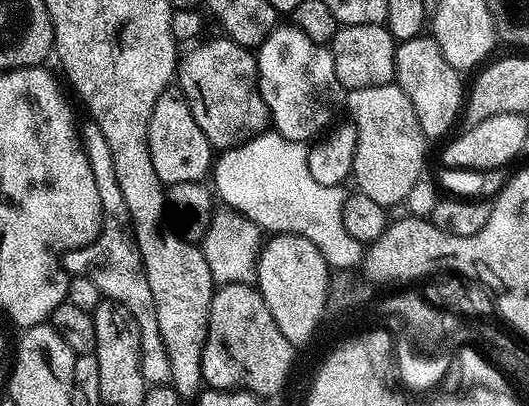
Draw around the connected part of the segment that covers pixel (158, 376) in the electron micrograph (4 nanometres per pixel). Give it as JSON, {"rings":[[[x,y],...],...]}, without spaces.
{"rings":[[[91,121],[80,124],[79,134],[85,144],[87,159],[91,165],[91,173],[95,173],[95,185],[99,188],[99,201],[103,209],[101,232],[87,245],[74,251],[67,251],[61,256],[61,263],[71,277],[82,275],[91,280],[99,289],[102,297],[115,301],[135,317],[139,325],[139,369],[143,373],[146,384],[164,387],[171,377],[171,361],[167,358],[167,349],[163,345],[163,337],[159,337],[159,317],[155,317],[155,297],[151,293],[151,285],[147,285],[147,273],[143,269],[143,257],[139,253],[139,245],[133,236],[133,222],[127,213],[127,201],[123,201],[123,189],[119,189],[119,180],[115,177],[115,157],[111,157],[111,148],[107,145],[107,137],[103,137],[99,125]]]}

